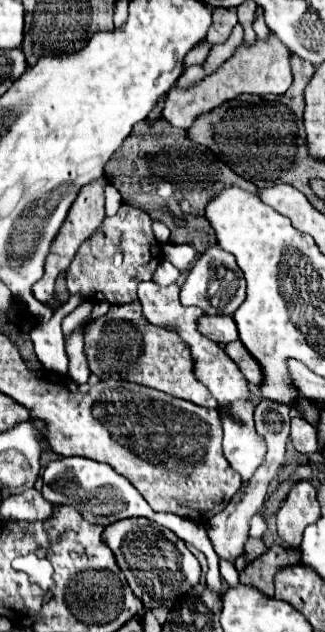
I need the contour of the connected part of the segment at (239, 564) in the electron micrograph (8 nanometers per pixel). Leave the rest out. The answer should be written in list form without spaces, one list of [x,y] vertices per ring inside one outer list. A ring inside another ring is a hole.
[[[249,538],[247,544],[245,544],[245,550],[241,554],[241,558],[237,558],[237,562],[235,562],[235,568],[241,572],[249,562],[253,562],[265,550],[267,550],[267,546],[265,546],[265,542],[261,538]]]

